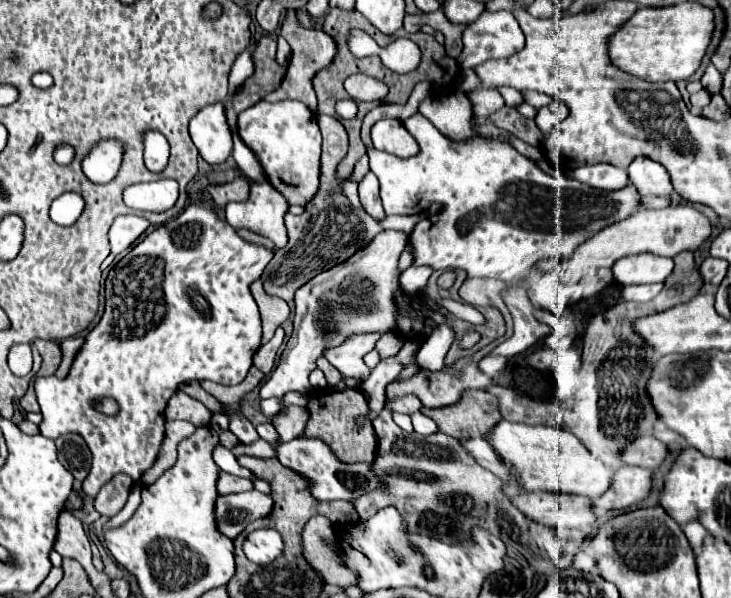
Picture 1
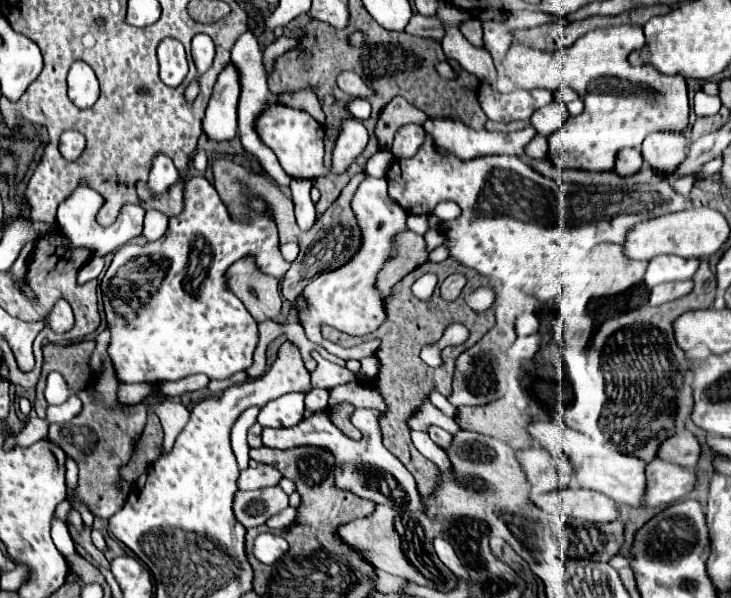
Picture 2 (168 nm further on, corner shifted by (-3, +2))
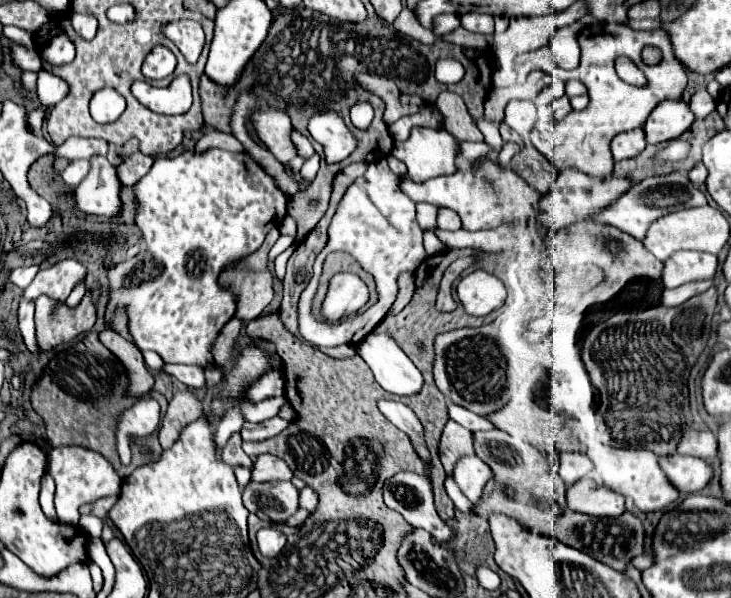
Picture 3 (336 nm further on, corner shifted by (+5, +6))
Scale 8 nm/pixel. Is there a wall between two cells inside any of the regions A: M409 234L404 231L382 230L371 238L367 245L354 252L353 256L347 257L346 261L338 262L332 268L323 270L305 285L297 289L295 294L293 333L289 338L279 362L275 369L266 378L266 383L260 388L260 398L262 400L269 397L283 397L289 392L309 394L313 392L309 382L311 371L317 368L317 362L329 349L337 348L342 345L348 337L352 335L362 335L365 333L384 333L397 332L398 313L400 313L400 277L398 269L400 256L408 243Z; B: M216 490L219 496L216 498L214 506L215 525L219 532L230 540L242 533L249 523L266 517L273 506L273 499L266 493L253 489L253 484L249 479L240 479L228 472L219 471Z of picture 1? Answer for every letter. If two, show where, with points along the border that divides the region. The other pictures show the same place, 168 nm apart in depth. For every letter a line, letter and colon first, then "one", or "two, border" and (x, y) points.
A: one
B: two, border (252, 488), (235, 492), (219, 496)

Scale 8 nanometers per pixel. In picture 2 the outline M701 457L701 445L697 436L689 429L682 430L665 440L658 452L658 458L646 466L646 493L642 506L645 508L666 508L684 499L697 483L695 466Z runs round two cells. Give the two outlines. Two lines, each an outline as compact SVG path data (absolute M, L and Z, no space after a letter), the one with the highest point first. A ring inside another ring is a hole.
M689 429L682 430L665 440L658 452L658 458L691 469L699 463L699 457L701 457L701 445L697 436Z
M655 458L646 466L646 493L642 506L666 508L684 499L697 483L695 470Z

